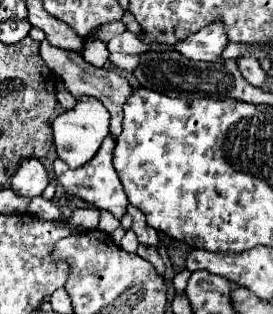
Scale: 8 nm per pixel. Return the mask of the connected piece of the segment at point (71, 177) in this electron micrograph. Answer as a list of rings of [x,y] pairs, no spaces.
[[[107,137],[101,145],[101,149],[97,151],[97,155],[83,167],[79,169],[71,169],[69,165],[65,165],[61,159],[57,159],[53,163],[53,169],[55,169],[55,175],[57,175],[57,181],[63,185],[63,189],[75,197],[81,197],[85,199],[87,203],[95,205],[97,209],[105,209],[109,211],[111,215],[115,215],[117,219],[121,219],[125,215],[125,209],[129,205],[127,201],[127,195],[123,191],[123,185],[121,185],[121,179],[119,175],[115,173],[115,167],[111,163],[111,155],[113,155],[113,147],[115,147],[115,139],[113,137]]]

